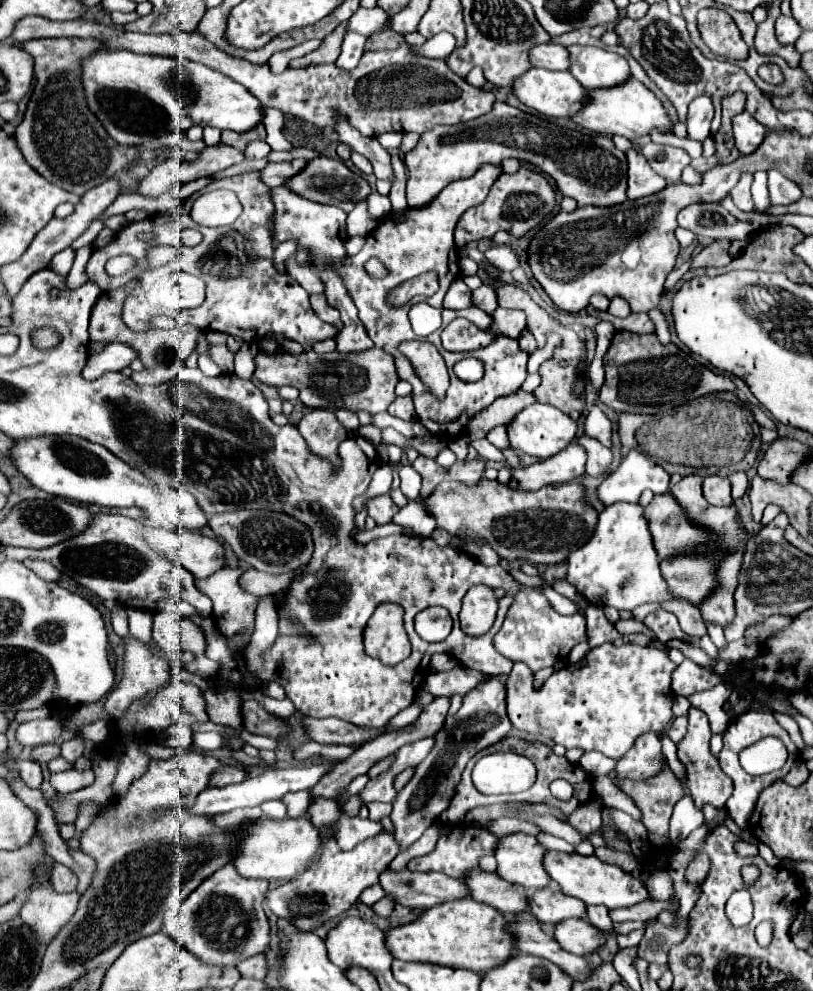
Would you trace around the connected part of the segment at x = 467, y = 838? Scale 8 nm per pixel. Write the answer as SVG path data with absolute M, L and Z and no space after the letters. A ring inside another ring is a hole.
M441 826L439 840L433 852L409 860L407 868L413 872L442 872L454 878L463 878L471 868L479 868L481 856L493 856L499 838L483 826Z

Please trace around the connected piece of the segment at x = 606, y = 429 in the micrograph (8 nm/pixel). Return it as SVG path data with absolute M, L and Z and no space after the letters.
M593 408L593 410L587 412L587 418L585 418L585 434L587 436L591 436L591 438L599 440L603 446L611 448L613 446L611 430L613 430L613 426L611 426L609 418L601 410Z

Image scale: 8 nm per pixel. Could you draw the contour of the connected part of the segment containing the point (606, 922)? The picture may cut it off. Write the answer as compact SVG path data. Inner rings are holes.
M589 906L589 910L587 910L587 920L589 920L595 928L599 928L599 930L603 930L603 932L611 932L611 934L615 936L615 932L613 932L613 922L611 922L611 918L609 918L607 906Z

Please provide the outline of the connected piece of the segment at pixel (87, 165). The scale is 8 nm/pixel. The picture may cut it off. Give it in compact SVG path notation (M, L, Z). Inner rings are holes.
M39 38L25 42L23 48L35 58L35 88L23 122L17 126L15 140L29 166L51 184L79 196L97 184L103 184L115 172L131 166L135 158L123 154L121 146L105 134L101 122L89 106L85 106L81 62L105 46L93 42L93 38ZM65 160L69 160L69 166Z

